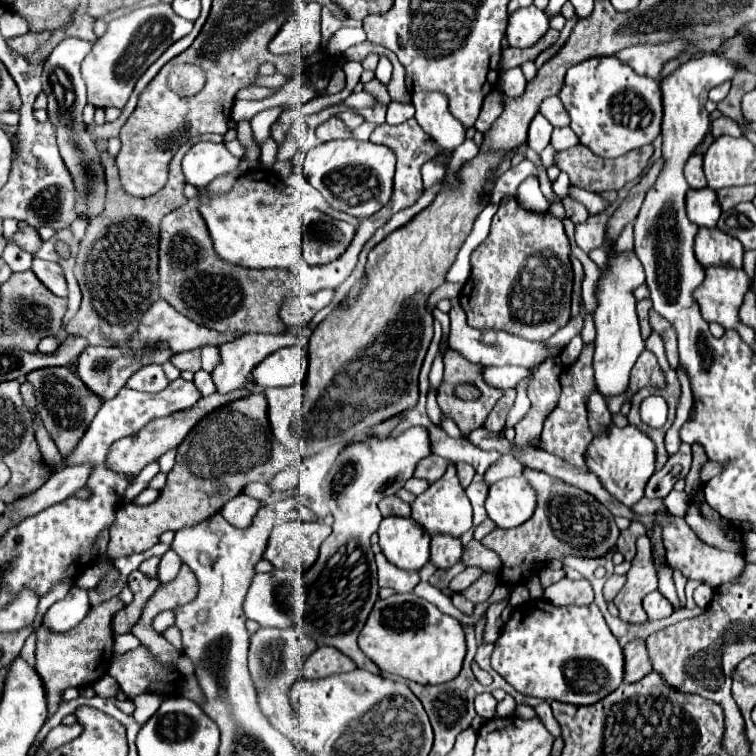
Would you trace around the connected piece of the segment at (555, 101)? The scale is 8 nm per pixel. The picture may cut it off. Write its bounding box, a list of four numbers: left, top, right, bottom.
[540,96,568,126]

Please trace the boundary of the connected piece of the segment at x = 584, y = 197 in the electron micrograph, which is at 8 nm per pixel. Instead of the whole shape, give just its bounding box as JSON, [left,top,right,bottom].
[568,186,608,214]

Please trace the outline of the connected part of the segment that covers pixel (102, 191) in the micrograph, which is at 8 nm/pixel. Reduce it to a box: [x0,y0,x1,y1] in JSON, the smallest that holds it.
[42,38,106,220]

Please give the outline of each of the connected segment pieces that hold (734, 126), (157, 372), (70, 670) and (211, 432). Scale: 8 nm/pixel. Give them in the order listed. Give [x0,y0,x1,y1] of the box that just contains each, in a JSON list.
[[712,116,742,138],[126,364,168,392],[36,596,124,716],[106,394,296,560]]

